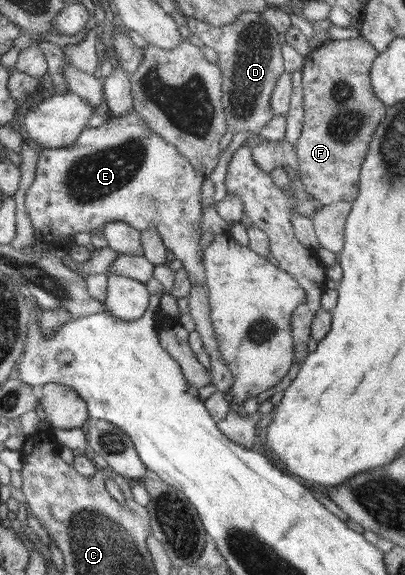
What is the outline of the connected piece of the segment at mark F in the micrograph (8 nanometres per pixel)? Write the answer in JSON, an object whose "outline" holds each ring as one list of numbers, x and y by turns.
{"outline":[[362,36,330,40,306,55,301,69,303,127,295,148,306,196,313,196,321,206,339,200,353,202,358,196,361,166,372,134,387,112,374,94,369,75,378,55]]}

